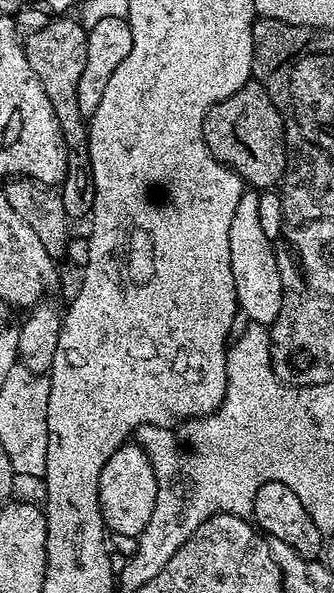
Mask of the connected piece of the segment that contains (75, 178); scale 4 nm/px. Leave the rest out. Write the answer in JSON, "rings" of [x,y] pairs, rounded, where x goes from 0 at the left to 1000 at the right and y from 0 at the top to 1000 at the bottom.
{"rings":[[[156,30],[147,40],[108,47],[84,62],[69,62],[78,105],[90,105],[90,118],[126,138],[126,152],[138,152],[138,165],[150,165],[150,179],[162,179],[162,199],[180,207],[180,224],[192,234],[192,251],[204,256],[204,285],[192,295],[192,309],[177,312],[174,322],[186,334],[186,347],[198,347],[198,361],[207,373],[260,373],[281,354],[281,293],[269,280],[269,260],[263,258],[263,202],[234,185],[234,132],[246,132],[246,116],[257,113],[257,71],[263,69],[263,49],[240,39],[237,32],[180,34],[192,30]]]}

